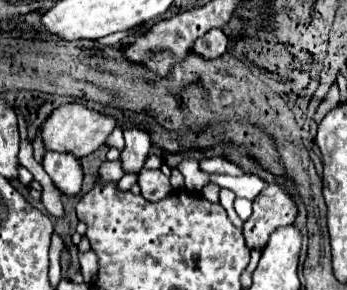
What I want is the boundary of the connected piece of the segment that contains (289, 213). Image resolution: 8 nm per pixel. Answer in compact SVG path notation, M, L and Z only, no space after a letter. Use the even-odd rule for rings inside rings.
M268 184L254 200L254 212L244 222L242 232L250 250L262 250L274 230L290 226L296 218L292 196L280 184Z

